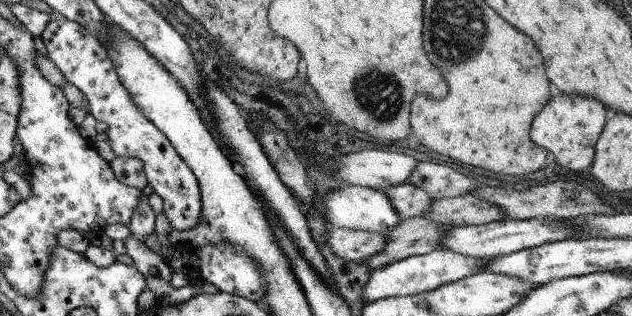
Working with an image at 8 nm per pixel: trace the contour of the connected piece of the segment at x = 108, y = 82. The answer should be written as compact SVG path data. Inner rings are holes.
M63 16L54 17L40 35L48 57L57 65L67 81L75 84L88 100L88 110L107 124L109 144L117 157L138 158L143 161L146 179L163 200L163 214L170 220L172 230L196 227L201 216L201 193L196 176L182 161L167 137L141 113L123 88L106 48L77 21Z

